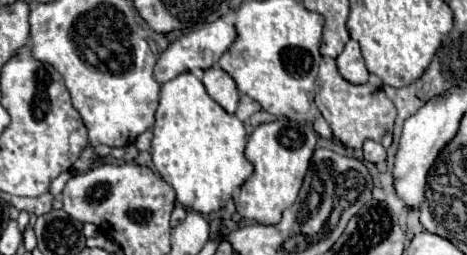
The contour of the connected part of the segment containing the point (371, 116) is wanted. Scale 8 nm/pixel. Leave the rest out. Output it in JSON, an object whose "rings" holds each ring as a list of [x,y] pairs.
{"rings":[[[323,57],[319,75],[315,79],[315,103],[329,123],[333,135],[337,141],[341,141],[347,149],[361,149],[365,139],[381,141],[381,137],[389,131],[393,131],[393,121],[395,121],[395,105],[387,99],[381,87],[375,87],[371,83],[363,85],[353,85],[345,81],[335,65],[335,59]]]}

